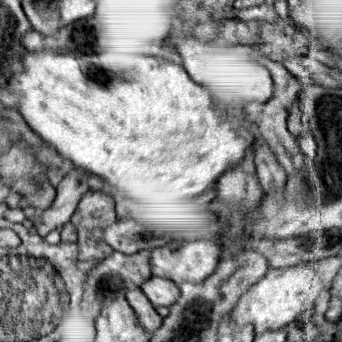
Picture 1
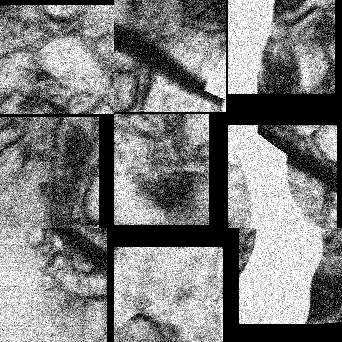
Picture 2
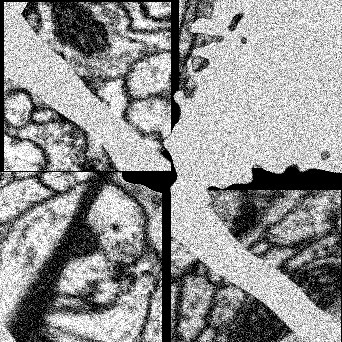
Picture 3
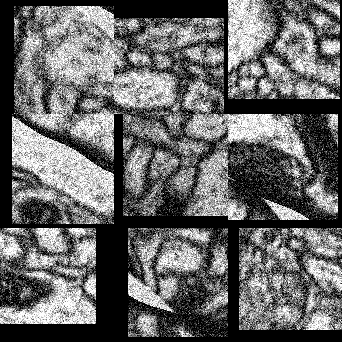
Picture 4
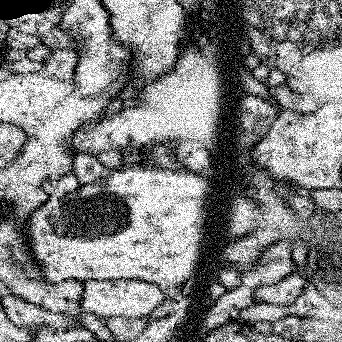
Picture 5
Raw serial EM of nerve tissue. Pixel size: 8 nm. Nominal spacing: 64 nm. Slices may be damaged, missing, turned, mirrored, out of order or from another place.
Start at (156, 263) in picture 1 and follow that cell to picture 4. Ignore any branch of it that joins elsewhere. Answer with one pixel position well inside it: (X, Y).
(213, 125)

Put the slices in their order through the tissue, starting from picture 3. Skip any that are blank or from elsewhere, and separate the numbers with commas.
3, 5, 4, 2, 1

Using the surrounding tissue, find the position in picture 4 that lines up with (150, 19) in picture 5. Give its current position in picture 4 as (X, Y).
(220, 205)

